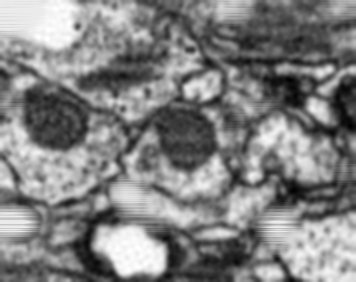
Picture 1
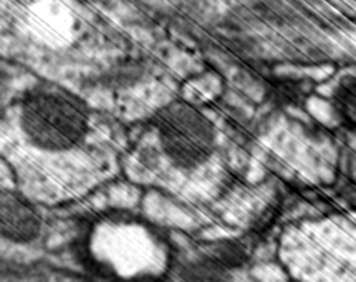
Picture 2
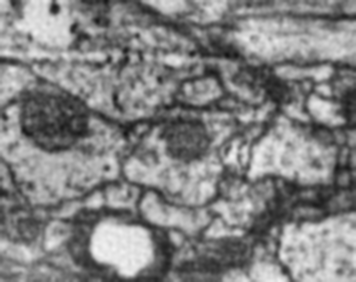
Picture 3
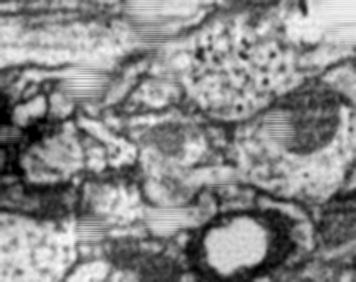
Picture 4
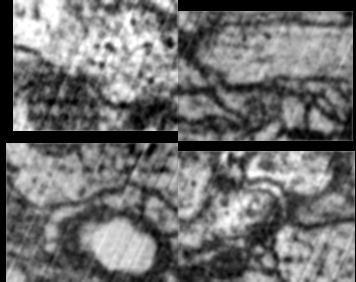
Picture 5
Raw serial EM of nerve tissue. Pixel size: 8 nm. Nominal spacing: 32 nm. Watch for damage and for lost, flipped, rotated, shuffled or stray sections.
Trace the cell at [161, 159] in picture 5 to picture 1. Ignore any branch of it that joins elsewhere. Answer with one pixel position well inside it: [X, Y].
[183, 149]

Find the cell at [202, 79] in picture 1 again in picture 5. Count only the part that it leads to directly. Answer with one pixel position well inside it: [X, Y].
[194, 107]

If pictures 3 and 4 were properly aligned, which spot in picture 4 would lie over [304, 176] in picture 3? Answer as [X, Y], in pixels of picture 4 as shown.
[51, 176]

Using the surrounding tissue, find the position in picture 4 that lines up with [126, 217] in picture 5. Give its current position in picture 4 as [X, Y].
[235, 215]

